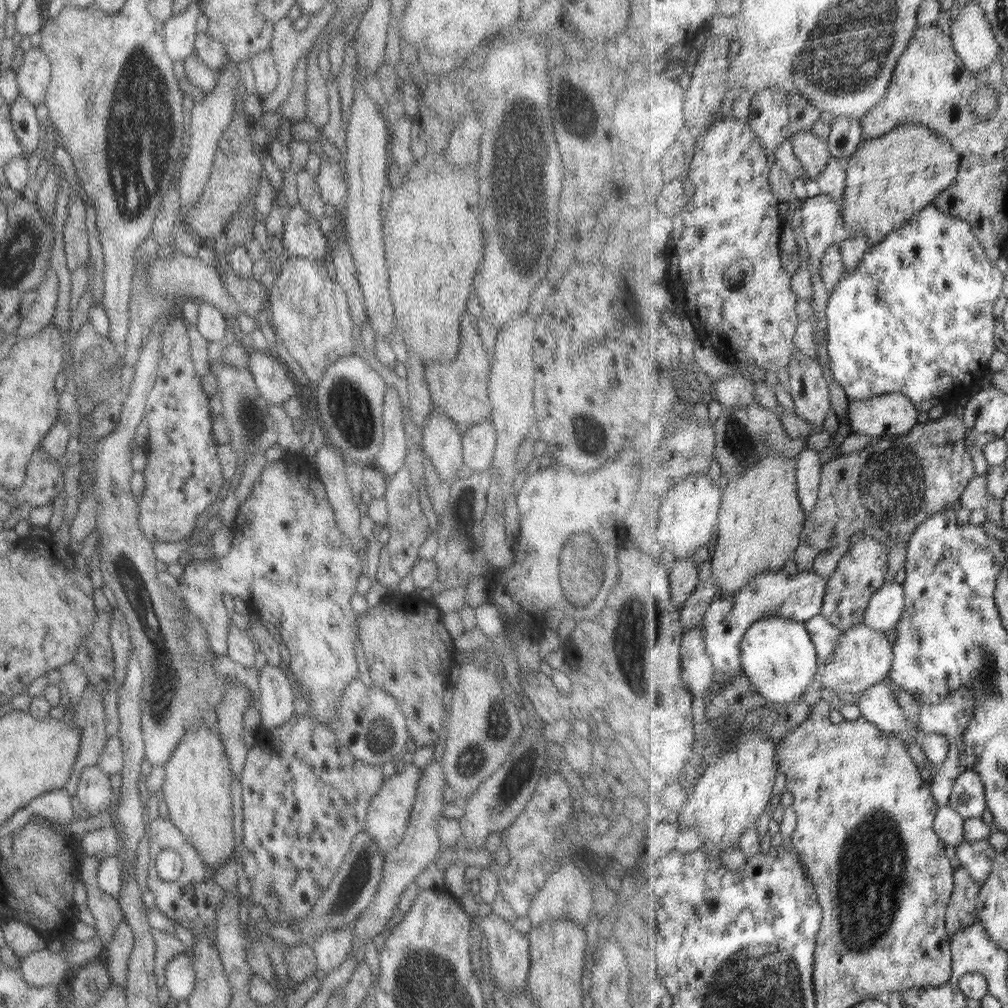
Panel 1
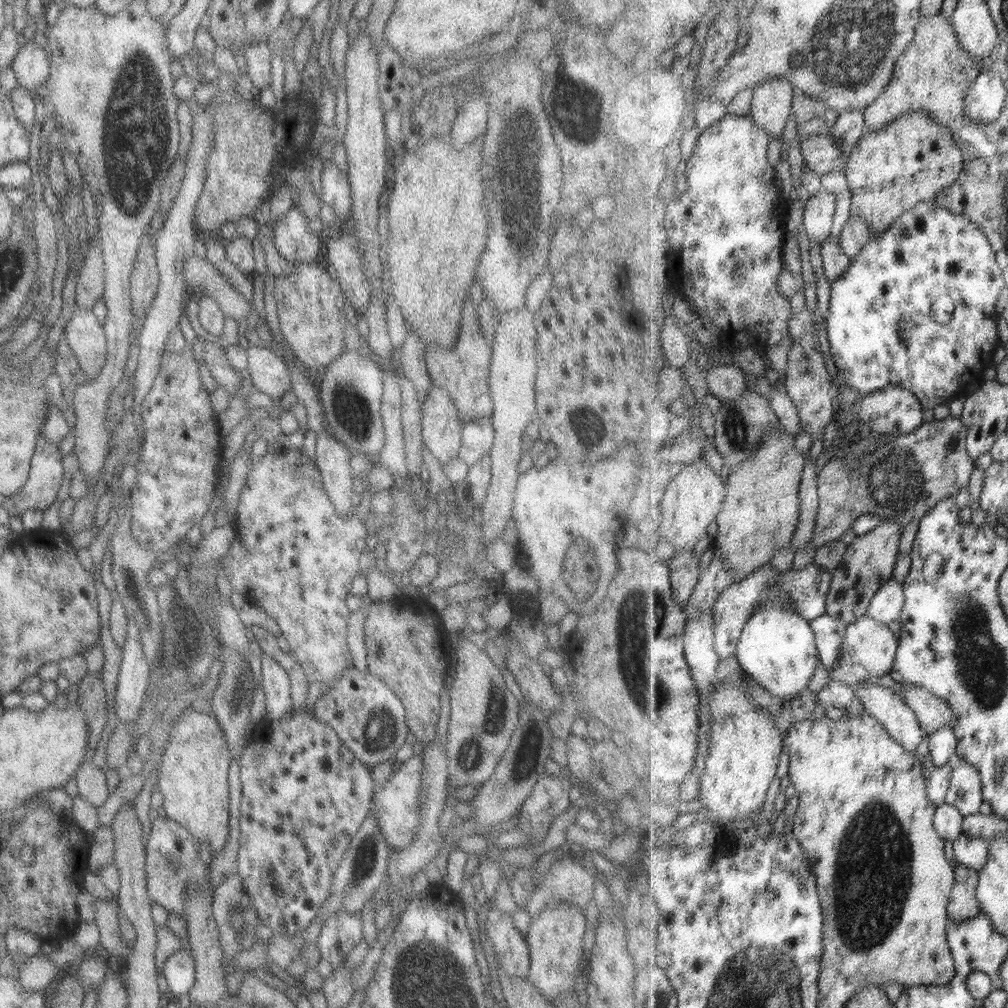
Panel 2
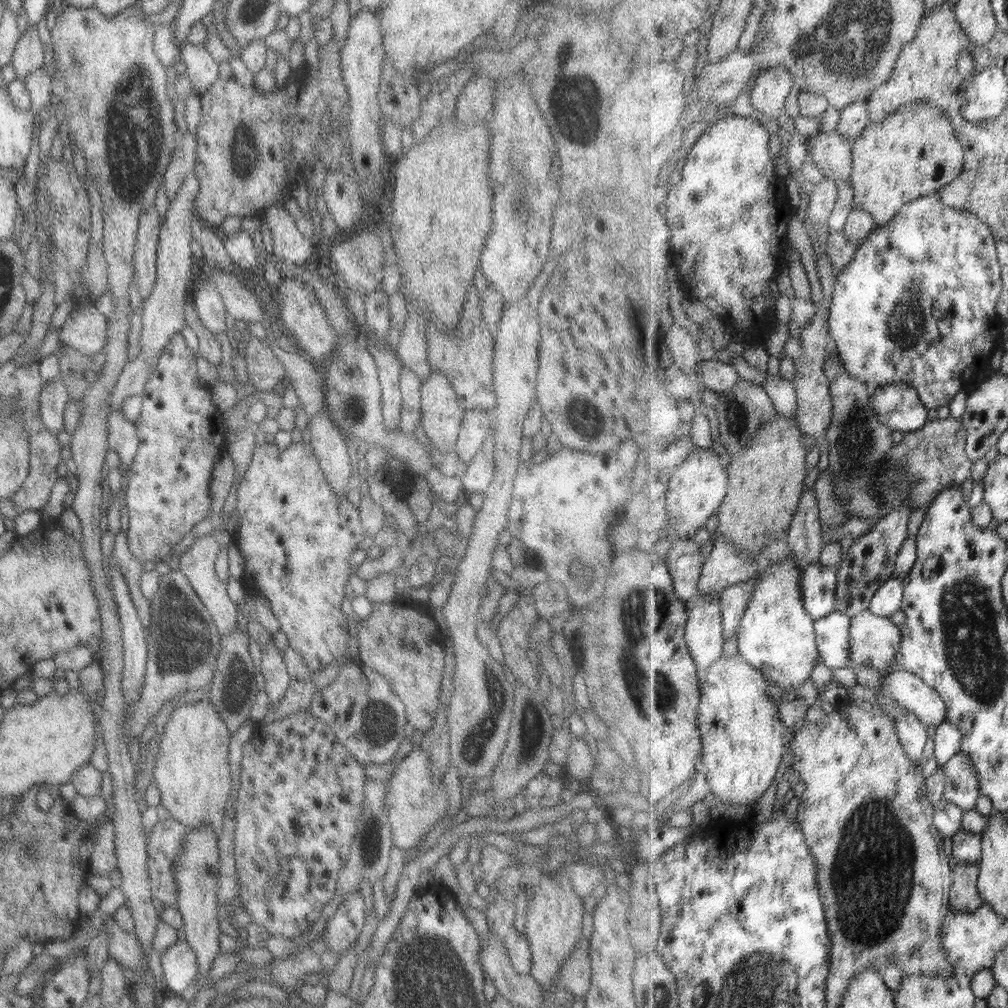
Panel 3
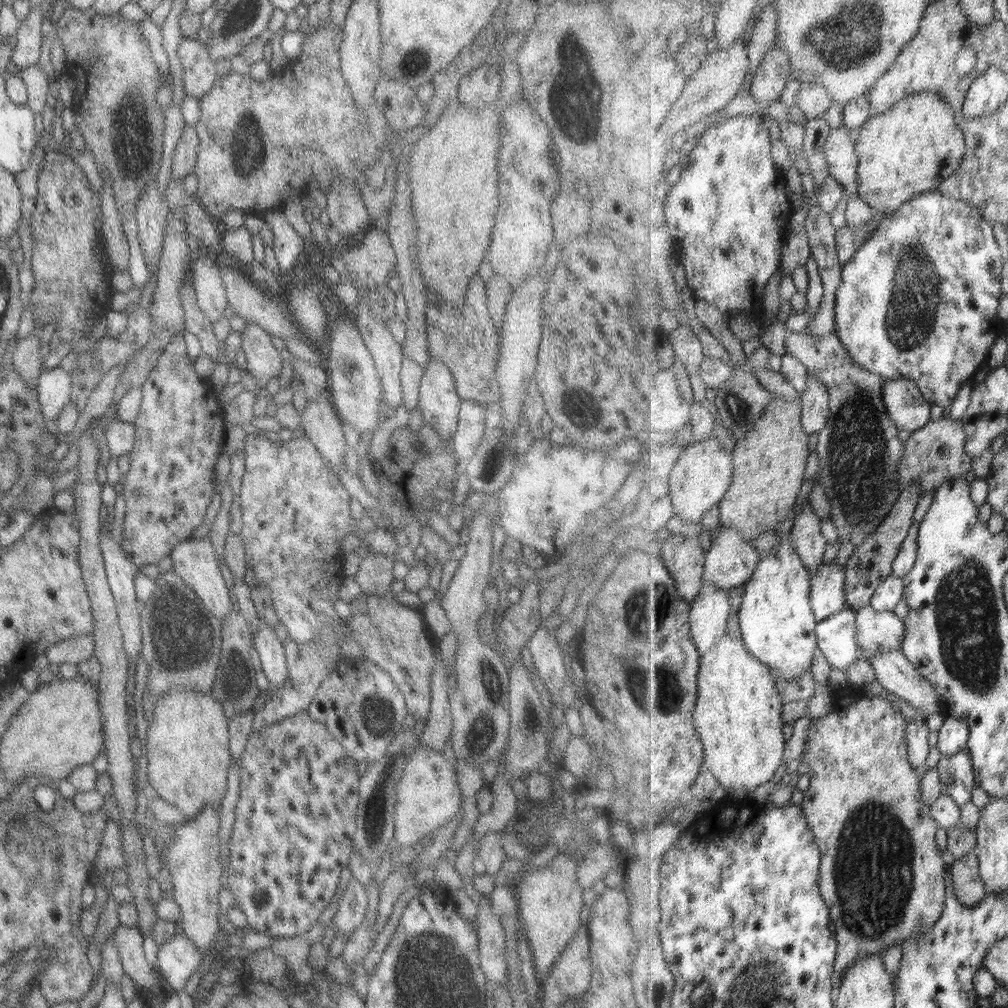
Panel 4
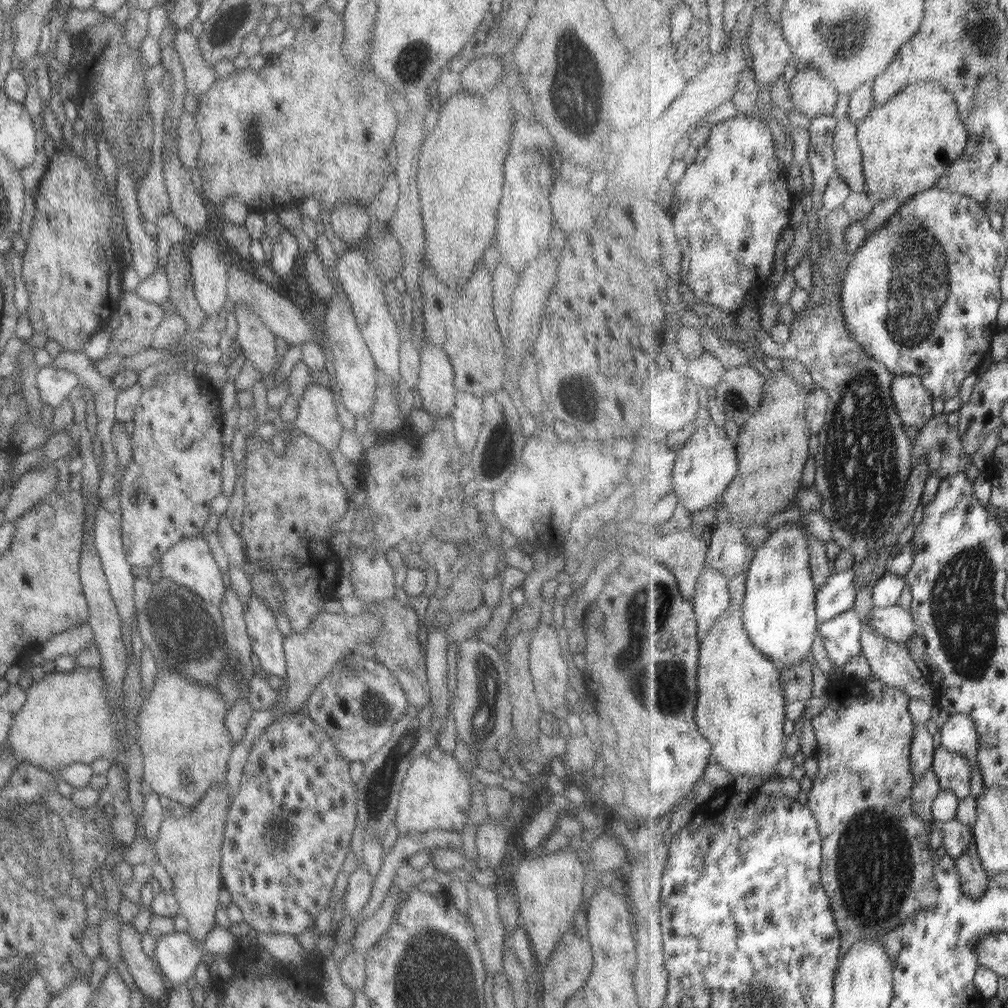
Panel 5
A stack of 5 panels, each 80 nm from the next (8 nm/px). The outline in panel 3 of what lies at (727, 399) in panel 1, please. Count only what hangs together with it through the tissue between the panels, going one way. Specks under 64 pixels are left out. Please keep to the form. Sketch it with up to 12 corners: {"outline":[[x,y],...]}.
{"outline":[[718,357],[702,362],[704,386],[718,395],[733,391],[737,370]]}

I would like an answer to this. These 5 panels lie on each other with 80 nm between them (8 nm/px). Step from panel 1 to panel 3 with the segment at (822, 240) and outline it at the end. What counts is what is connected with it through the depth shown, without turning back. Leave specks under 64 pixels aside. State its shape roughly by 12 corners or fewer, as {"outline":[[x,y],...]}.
{"outline":[[823,176],[811,187],[811,224],[830,222],[838,198],[836,181]]}

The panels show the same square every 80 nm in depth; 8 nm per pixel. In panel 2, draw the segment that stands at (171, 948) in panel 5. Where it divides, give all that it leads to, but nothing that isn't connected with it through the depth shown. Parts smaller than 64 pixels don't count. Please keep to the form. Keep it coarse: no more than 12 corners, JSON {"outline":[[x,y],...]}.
{"outline":[[181,948],[169,955],[161,971],[169,996],[188,994],[194,963]]}

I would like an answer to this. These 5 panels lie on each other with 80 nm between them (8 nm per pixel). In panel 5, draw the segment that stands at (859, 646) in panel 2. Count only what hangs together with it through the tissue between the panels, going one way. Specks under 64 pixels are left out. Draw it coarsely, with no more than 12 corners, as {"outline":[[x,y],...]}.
{"outline":[[877,607],[868,624],[877,634],[907,644],[915,632],[911,608]]}

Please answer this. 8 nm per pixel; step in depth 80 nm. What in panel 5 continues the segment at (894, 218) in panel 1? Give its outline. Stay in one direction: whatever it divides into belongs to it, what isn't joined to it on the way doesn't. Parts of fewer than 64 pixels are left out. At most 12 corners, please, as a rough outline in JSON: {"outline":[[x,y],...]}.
{"outline":[[940,82],[858,124],[867,194],[937,186],[970,132]]}

